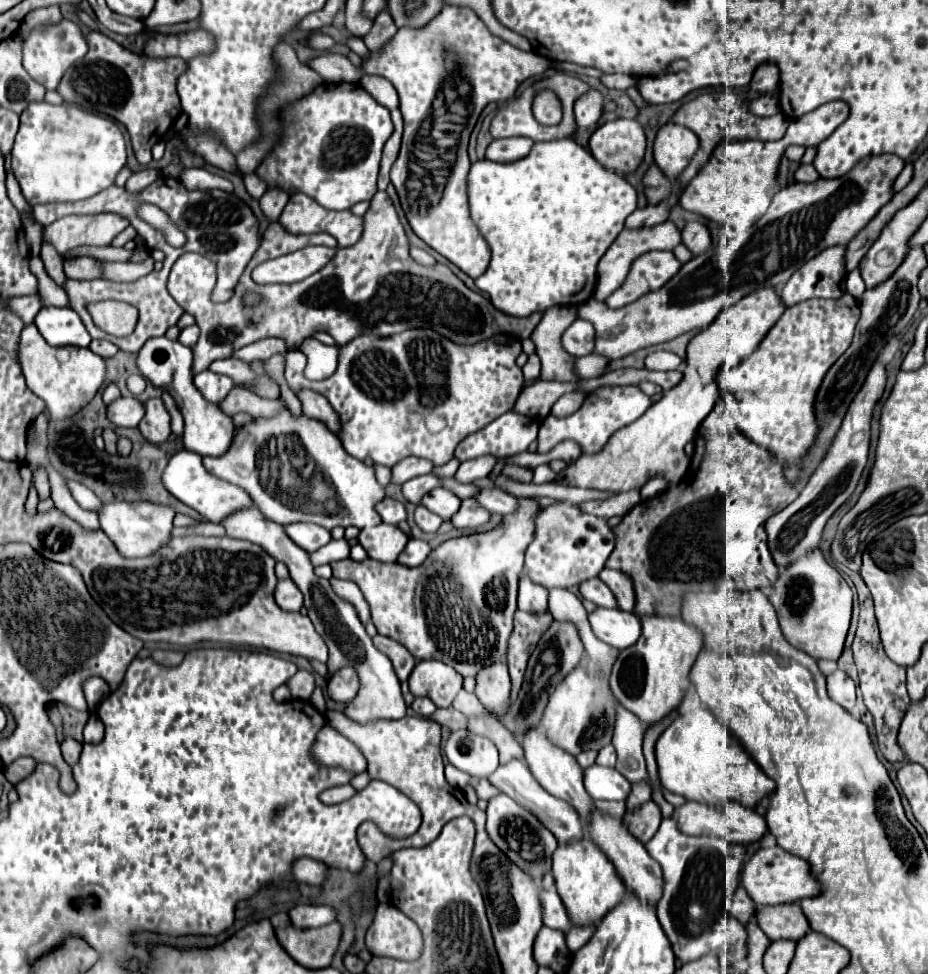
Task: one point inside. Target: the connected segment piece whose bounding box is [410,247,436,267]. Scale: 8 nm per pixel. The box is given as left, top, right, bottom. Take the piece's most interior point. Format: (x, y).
(422, 257)

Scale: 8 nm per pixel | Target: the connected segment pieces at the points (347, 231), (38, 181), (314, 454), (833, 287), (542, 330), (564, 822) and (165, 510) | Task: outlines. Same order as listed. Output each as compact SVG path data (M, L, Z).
M294 193L290 201L286 203L282 215L280 215L280 225L294 233L294 235L312 235L312 233L330 233L332 237L338 239L340 247L354 245L360 235L362 235L362 217L352 215L350 211L328 211L322 205L318 205L314 199L310 199L304 193Z
M46 101L30 103L28 109L20 115L20 129L12 148L12 173L22 189L24 199L32 207L36 203L88 199L110 187L124 165L126 165L126 141L116 123L112 123L112 119L108 117L84 111L78 105L70 103L50 105Z
M286 405L284 411L280 411L280 415L274 415L272 419L252 419L252 423L238 427L232 447L220 457L204 457L204 467L214 477L244 487L252 497L252 501L258 505L258 509L268 519L280 525L304 521L326 529L334 529L338 525L340 527L354 525L362 529L368 525L382 523L374 505L384 499L384 489L376 481L374 469L348 455L340 439L332 435L332 431L328 431L324 423L304 415L296 417L290 413Z
M836 245L820 251L796 269L792 279L780 289L780 297L786 307L792 307L800 301L822 297L822 299L840 299L846 293L846 271L844 271L844 251L846 245Z
M556 305L544 311L542 321L536 325L532 333L532 341L536 345L536 355L540 357L541 373L543 380L559 380L562 383L580 381L574 373L574 361L570 353L562 347L562 335L568 325L578 319L576 305Z
M514 759L514 761L498 767L488 779L496 787L500 787L502 793L506 793L510 799L520 803L532 815L536 815L536 819L540 819L540 823L544 823L544 827L548 827L548 831L552 831L552 835L556 835L558 843L568 843L568 839L580 839L580 835L584 835L584 829L582 829L578 813L566 801L554 799L548 791L544 791L540 787L540 783L532 777L530 769L526 767L526 761L516 761Z
M102 503L98 513L102 531L116 543L124 557L152 555L170 539L174 519L172 507L160 507L160 503Z

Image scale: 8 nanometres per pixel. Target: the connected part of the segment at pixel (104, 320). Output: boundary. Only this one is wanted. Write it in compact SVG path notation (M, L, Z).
M100 301L87 305L96 327L114 335L114 337L126 337L134 331L138 321L136 307L120 301Z

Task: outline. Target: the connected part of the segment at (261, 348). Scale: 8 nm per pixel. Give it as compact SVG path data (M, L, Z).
M262 339L262 341L256 341L252 345L246 345L246 347L238 349L234 353L234 357L250 363L250 361L258 361L258 359L264 361L264 359L276 355L276 353L282 353L282 351L286 351L284 341L280 341L280 339Z

